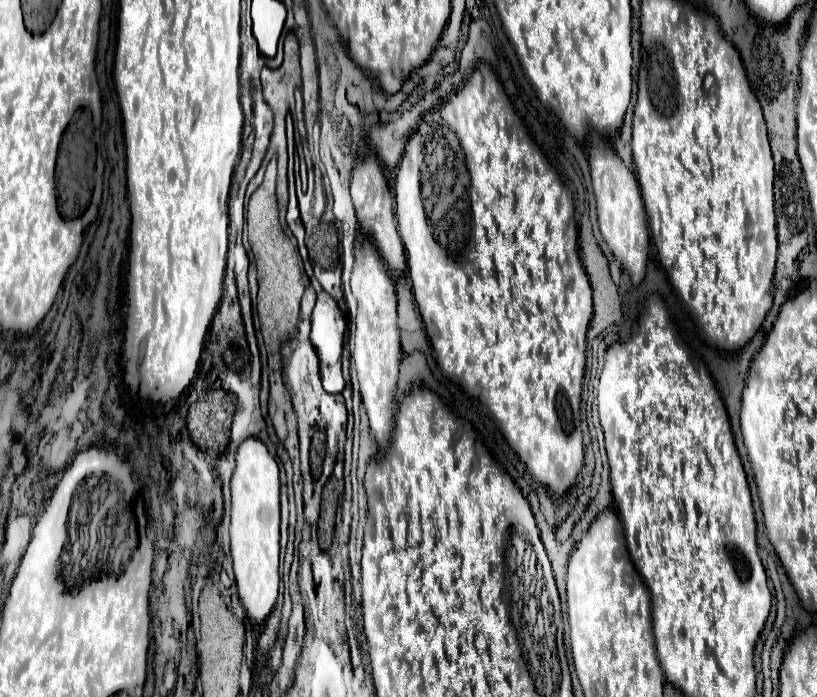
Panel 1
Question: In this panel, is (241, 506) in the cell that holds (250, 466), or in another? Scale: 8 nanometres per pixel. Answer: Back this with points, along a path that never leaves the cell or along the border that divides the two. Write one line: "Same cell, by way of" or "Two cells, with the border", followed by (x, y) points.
Same cell, by way of (253, 486)

